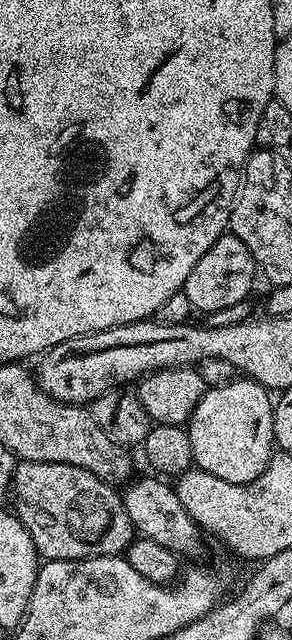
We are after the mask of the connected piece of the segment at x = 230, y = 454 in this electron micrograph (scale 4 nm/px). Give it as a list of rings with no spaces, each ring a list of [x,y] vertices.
[[[251,379],[211,386],[198,407],[194,407],[186,426],[195,468],[210,471],[210,475],[218,475],[226,483],[250,483],[258,479],[274,456],[273,408],[269,390]]]

